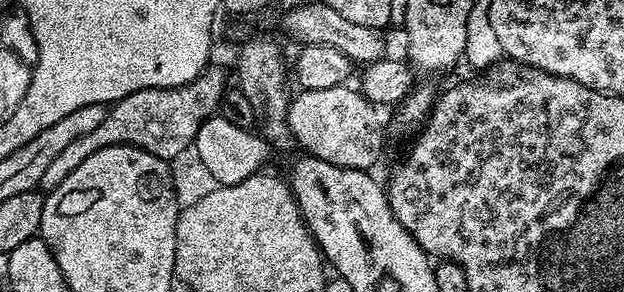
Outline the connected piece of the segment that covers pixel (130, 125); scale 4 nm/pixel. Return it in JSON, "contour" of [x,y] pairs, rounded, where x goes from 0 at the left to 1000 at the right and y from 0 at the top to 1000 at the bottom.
{"contour":[[[327,240],[313,274],[277,308],[266,301],[234,301],[202,329],[173,363],[173,394],[163,425],[155,425],[147,449],[135,459],[127,479],[115,483],[95,534],[74,575],[63,630],[66,654],[75,658],[93,644],[125,562],[144,548],[151,521],[178,500],[220,500],[224,514],[240,521],[264,548],[277,548],[287,527],[303,524],[304,503],[317,466],[317,438],[330,408],[341,401],[354,373],[369,284],[353,240]]]}

